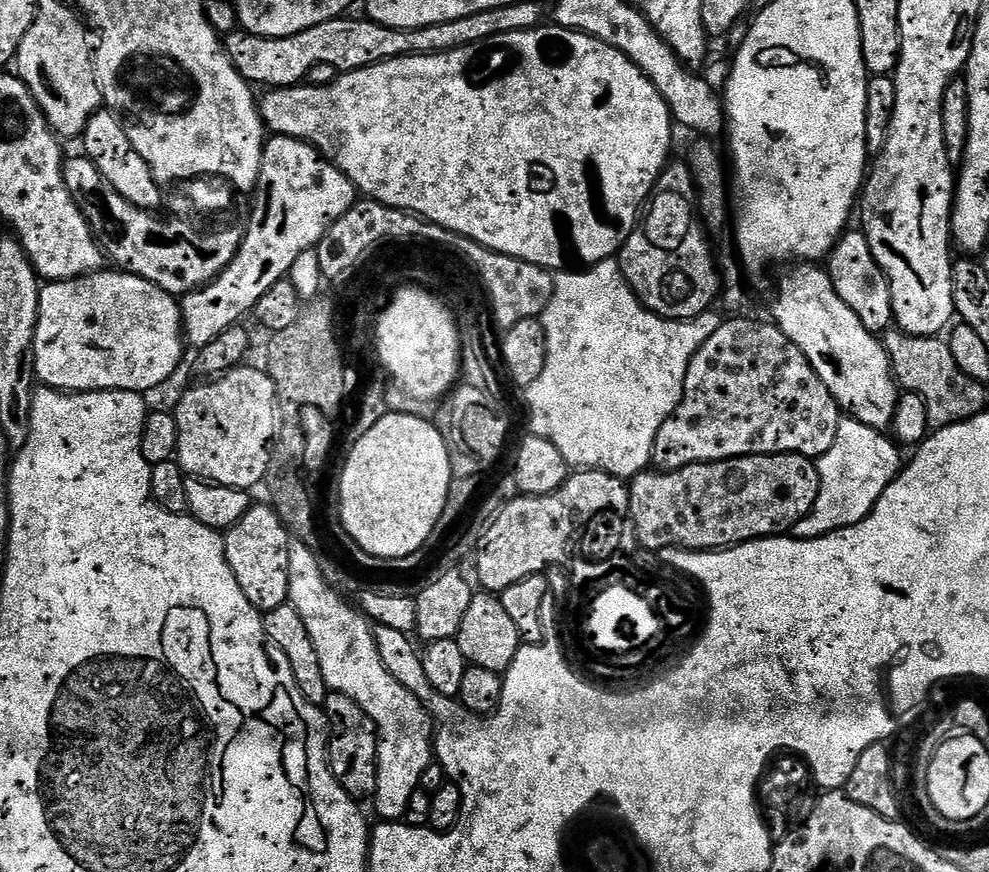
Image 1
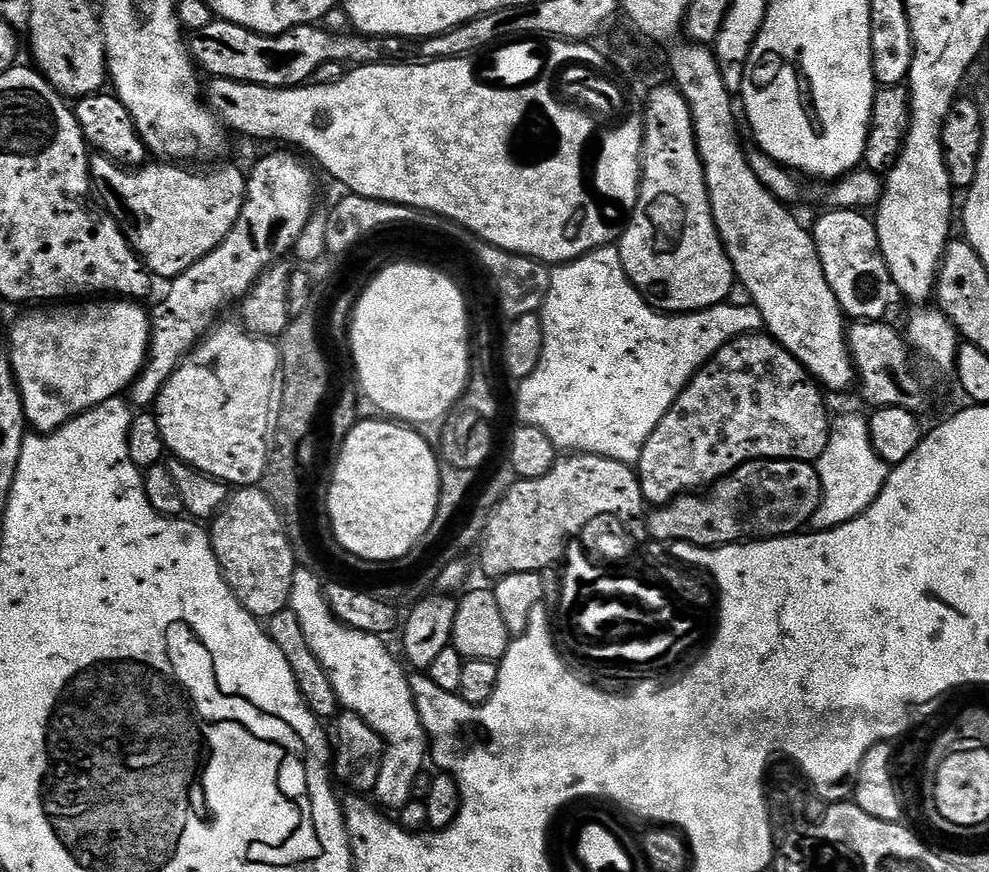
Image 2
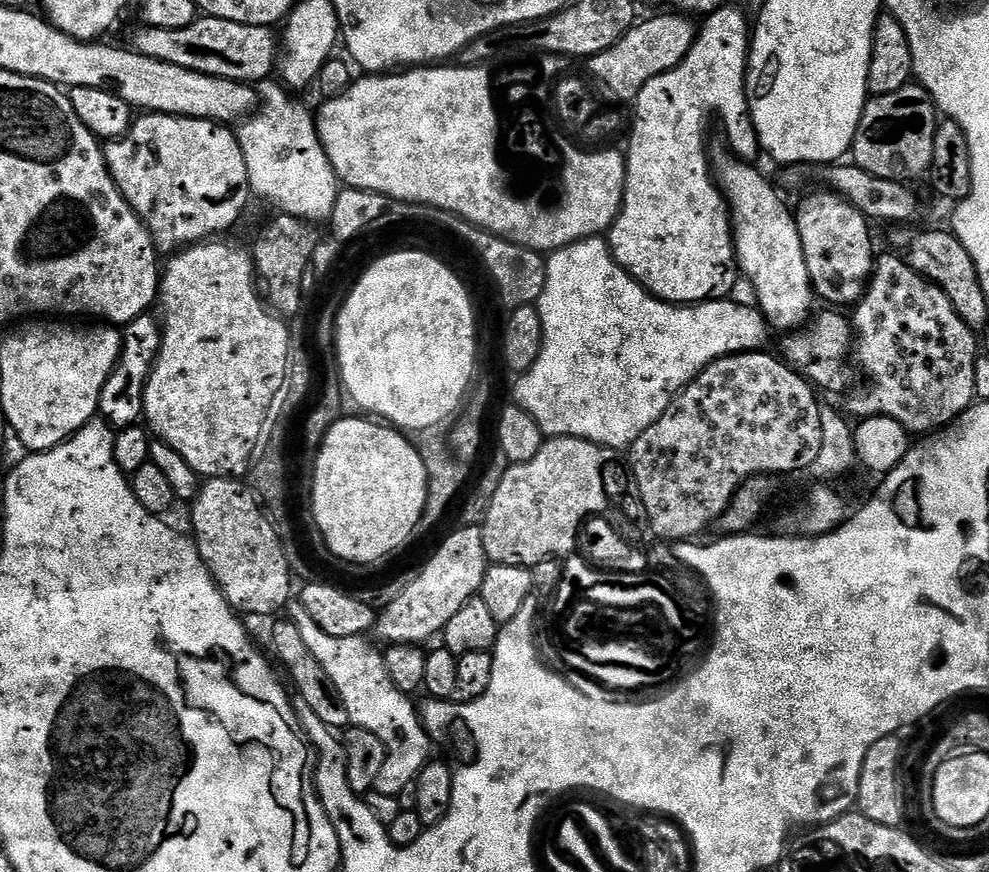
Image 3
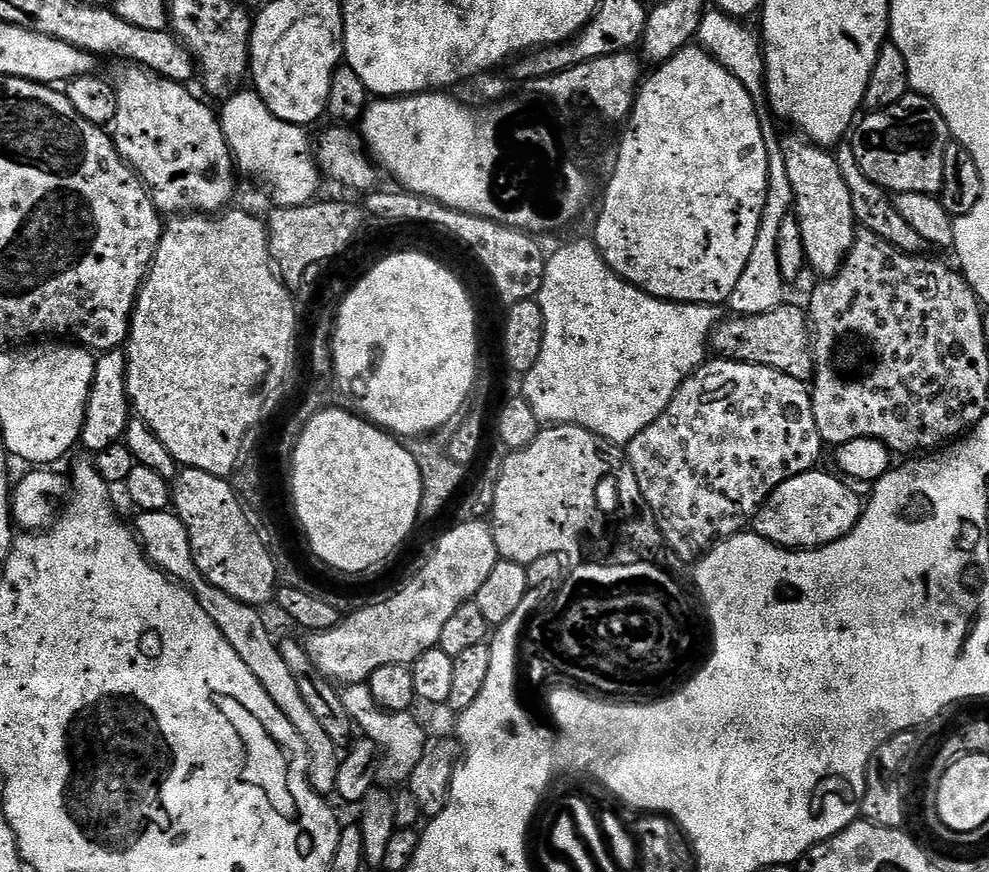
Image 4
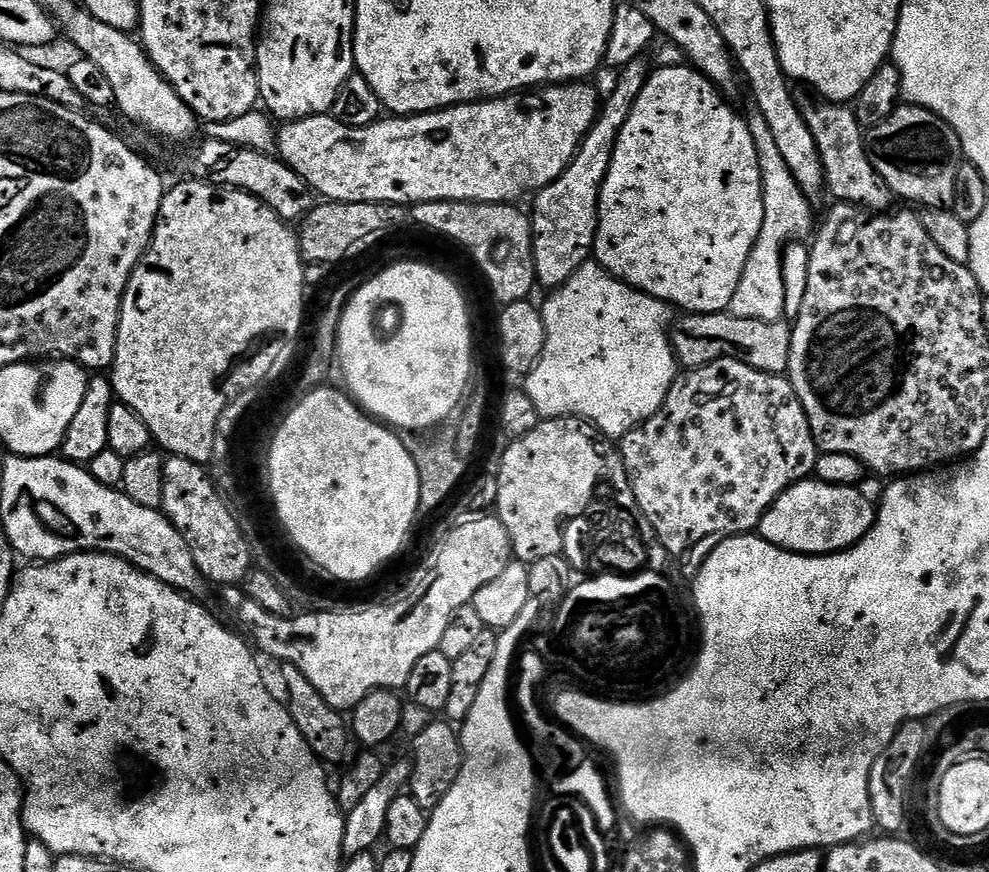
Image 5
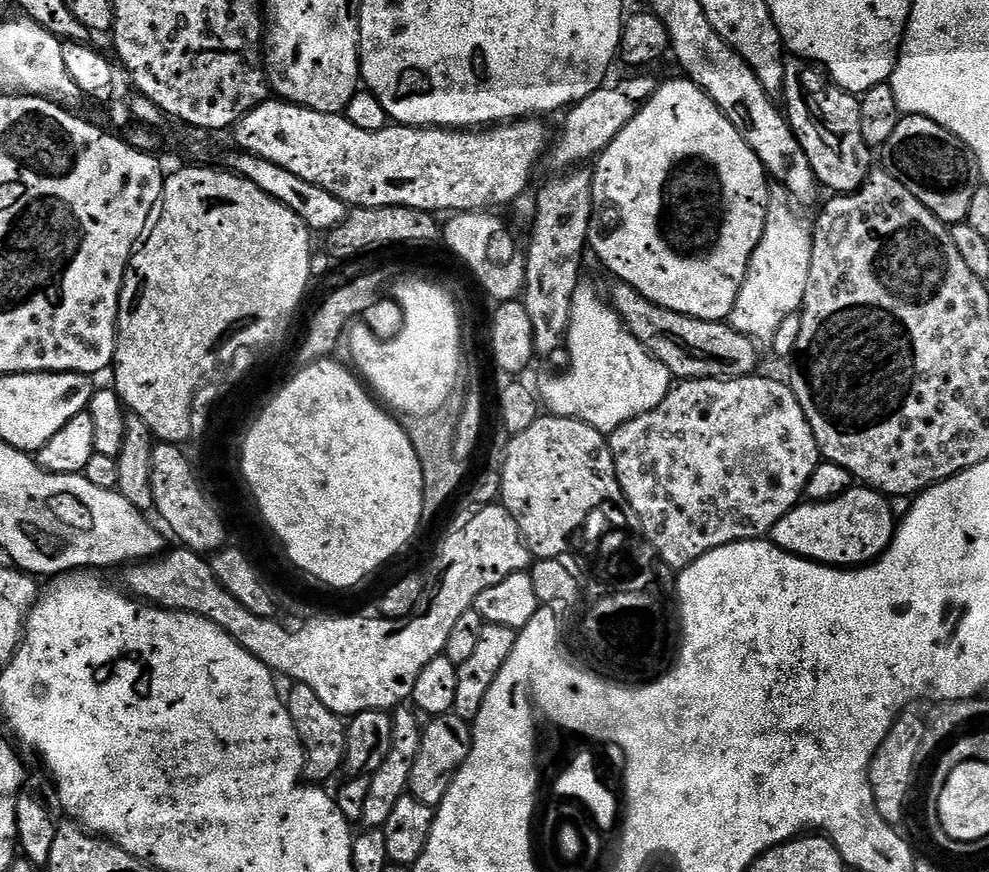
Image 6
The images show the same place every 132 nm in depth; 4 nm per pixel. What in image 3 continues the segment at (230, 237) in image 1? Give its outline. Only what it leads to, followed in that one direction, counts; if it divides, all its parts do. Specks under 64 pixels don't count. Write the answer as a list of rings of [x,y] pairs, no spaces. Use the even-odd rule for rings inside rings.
[[[150,112],[141,117],[135,121],[131,134],[103,145],[104,161],[118,190],[148,228],[157,253],[175,254],[209,238],[219,237],[216,236],[219,232],[234,227],[250,197],[246,158],[242,158],[237,133],[229,125],[218,124],[215,120],[167,116],[161,112]]]

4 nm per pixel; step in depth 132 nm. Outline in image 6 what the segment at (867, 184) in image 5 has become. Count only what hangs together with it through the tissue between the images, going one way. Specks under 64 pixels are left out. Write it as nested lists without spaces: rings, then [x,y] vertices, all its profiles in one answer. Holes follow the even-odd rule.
[[[799,58],[785,59],[786,78],[782,108],[798,138],[816,179],[829,193],[856,192],[873,171],[873,149],[862,138],[860,102],[853,93],[833,82],[817,65]]]

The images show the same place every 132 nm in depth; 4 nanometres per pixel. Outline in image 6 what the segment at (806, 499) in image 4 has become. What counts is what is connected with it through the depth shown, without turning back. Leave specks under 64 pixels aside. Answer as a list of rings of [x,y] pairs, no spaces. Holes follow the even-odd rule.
[[[853,486],[833,500],[817,500],[801,502],[772,527],[770,539],[783,552],[791,556],[802,556],[805,560],[814,560],[817,564],[854,568],[871,564],[880,559],[880,555],[888,549],[896,533],[898,516],[892,513],[889,497],[867,486]]]

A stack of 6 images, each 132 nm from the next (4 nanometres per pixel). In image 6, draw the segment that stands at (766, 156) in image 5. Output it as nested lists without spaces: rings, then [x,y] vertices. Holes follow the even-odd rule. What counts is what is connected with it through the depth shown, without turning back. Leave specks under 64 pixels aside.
[[[773,183],[768,194],[768,213],[762,238],[750,258],[746,278],[730,310],[727,323],[757,342],[771,342],[778,326],[804,307],[806,282],[810,278],[813,225],[795,212],[793,201],[781,184]]]

